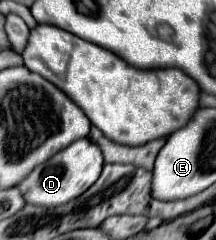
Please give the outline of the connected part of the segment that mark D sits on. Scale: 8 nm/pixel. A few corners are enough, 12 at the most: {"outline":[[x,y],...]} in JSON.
{"outline":[[88,138],[40,164],[18,190],[28,204],[84,194],[104,160]]}

